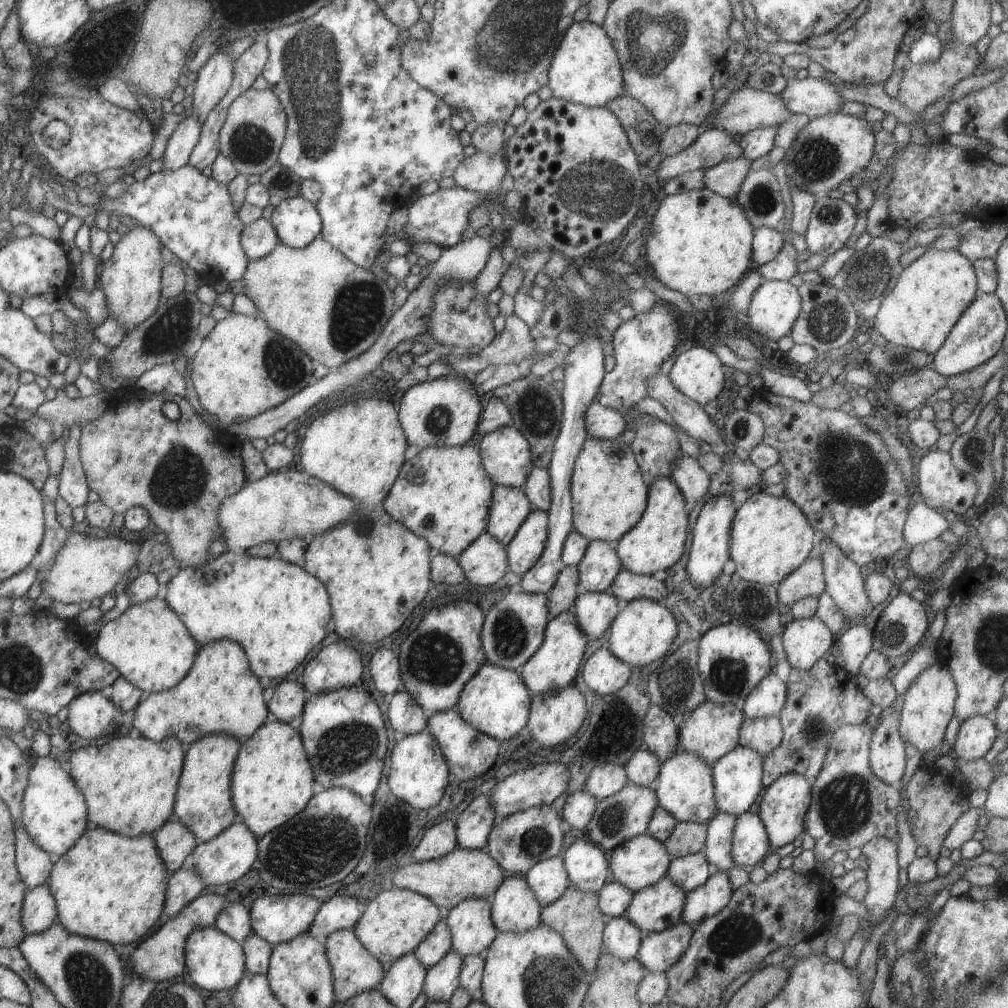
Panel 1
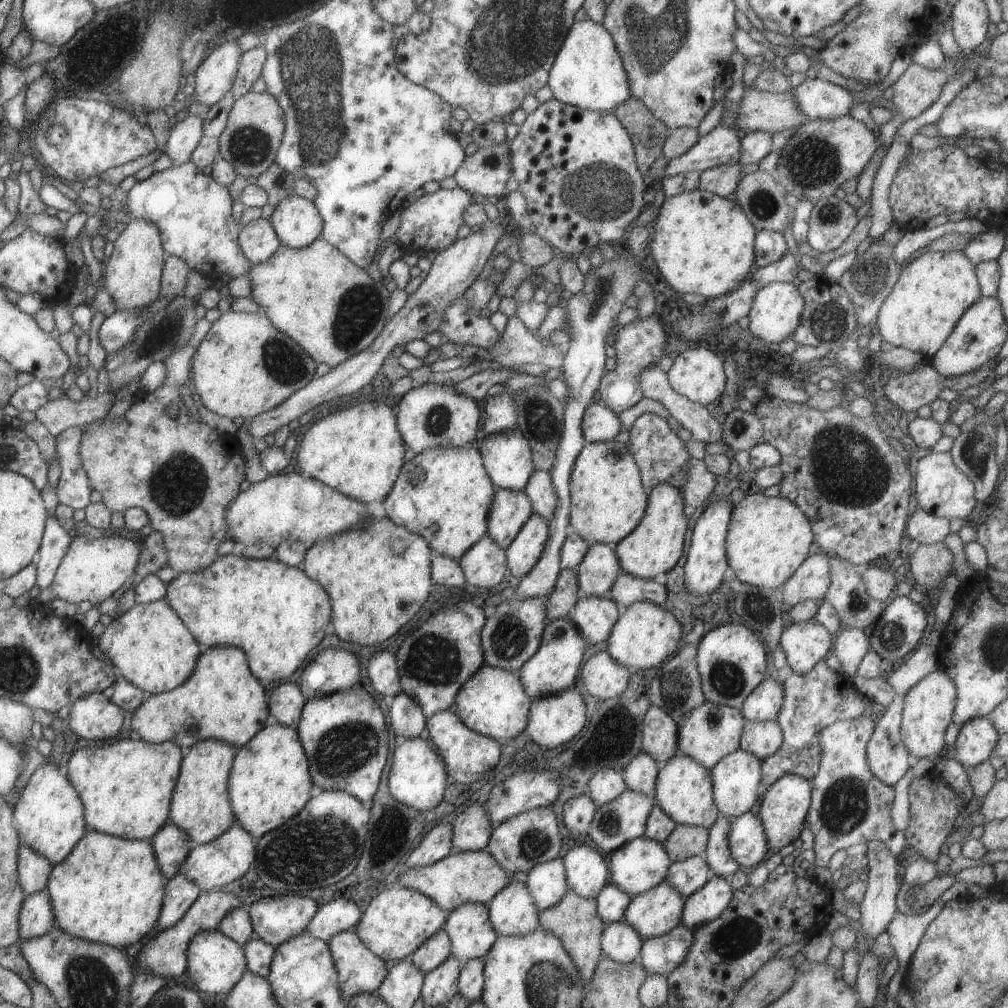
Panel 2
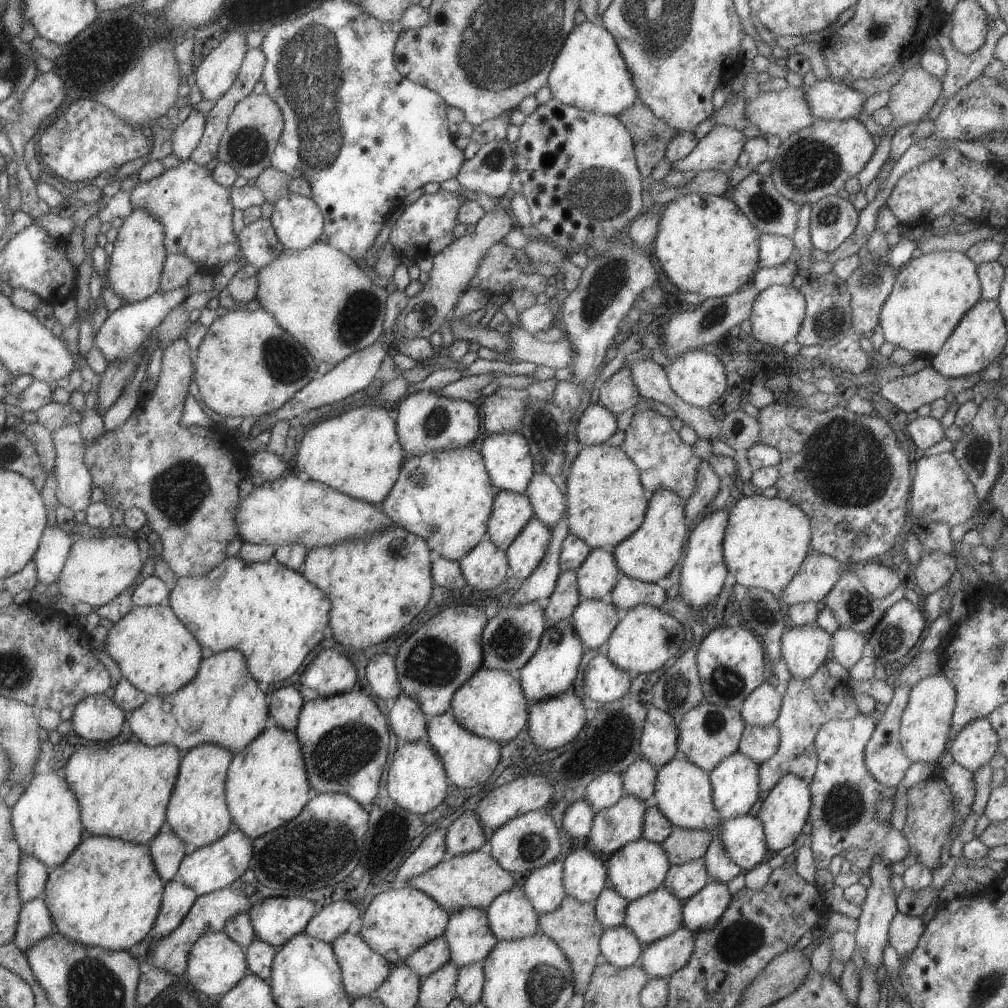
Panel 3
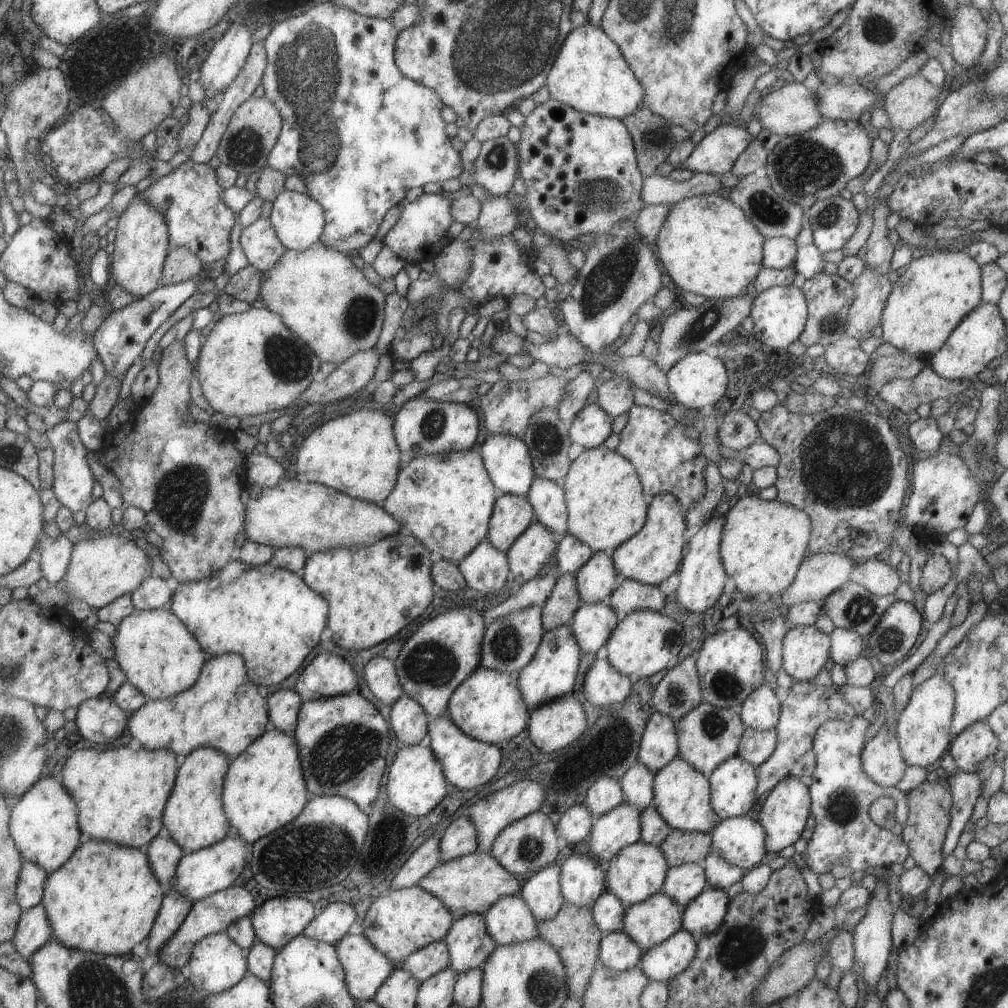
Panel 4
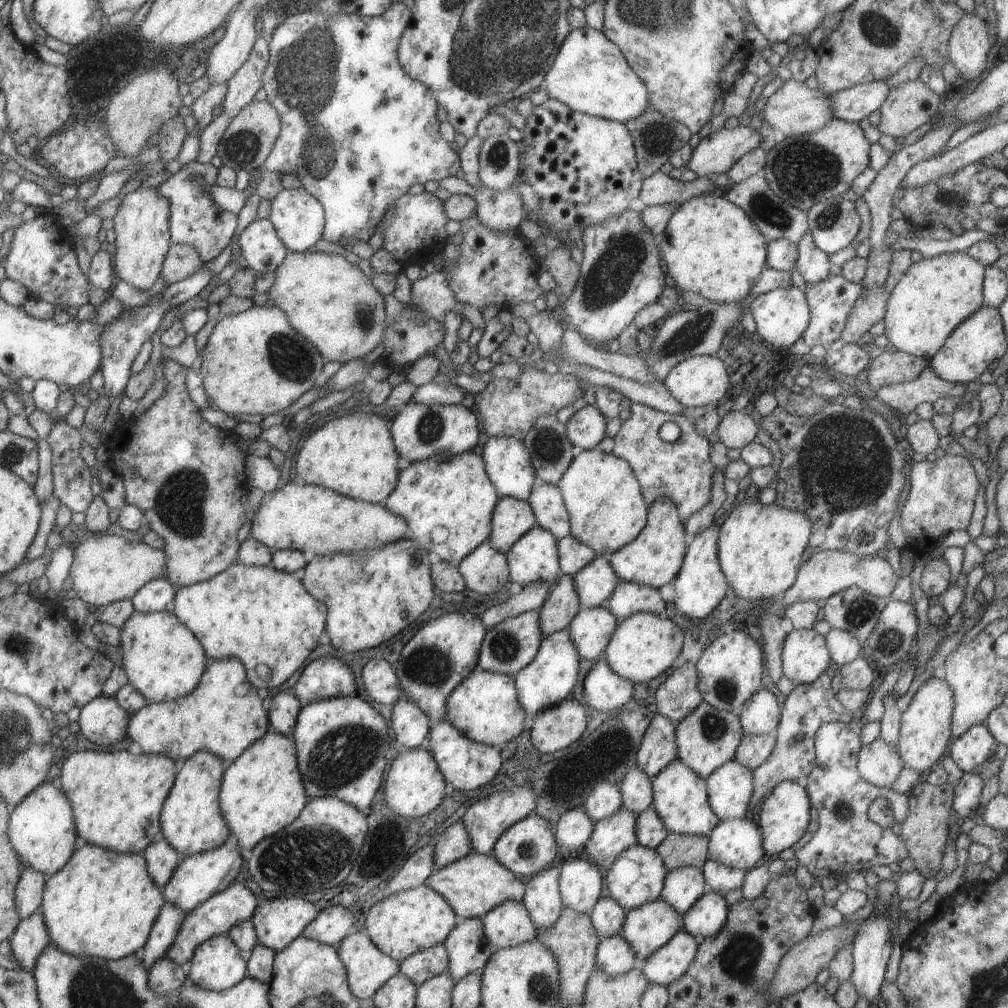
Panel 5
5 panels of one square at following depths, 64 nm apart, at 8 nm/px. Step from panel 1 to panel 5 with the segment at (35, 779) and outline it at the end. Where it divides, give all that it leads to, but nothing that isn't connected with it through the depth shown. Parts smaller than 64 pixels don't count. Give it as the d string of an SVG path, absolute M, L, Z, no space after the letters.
M45 780L11 810L7 837L21 869L32 869L47 880L67 863L75 851L77 836L67 798Z

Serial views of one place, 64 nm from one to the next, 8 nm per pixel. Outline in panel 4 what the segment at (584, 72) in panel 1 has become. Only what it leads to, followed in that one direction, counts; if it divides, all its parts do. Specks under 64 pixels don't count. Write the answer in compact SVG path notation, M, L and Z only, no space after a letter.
M591 22L569 31L547 73L544 85L551 99L591 115L622 119L643 105L644 89L629 70L619 47L600 26Z

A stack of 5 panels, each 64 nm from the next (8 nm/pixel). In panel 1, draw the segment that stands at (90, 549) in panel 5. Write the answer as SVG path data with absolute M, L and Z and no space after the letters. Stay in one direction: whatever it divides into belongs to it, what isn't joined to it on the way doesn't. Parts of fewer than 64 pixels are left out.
M72 530L67 531L65 544L59 552L55 552L53 564L47 572L38 572L40 575L40 591L47 594L53 602L69 604L89 600L96 603L100 597L112 592L115 584L126 575L133 575L136 566L138 549L119 538L96 539L82 535Z

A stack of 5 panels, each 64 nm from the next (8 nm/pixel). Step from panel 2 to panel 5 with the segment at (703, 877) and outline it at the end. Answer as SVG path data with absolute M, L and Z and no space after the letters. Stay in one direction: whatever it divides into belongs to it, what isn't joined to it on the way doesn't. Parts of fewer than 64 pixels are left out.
M689 866L668 872L660 898L674 912L683 915L707 890L700 870Z

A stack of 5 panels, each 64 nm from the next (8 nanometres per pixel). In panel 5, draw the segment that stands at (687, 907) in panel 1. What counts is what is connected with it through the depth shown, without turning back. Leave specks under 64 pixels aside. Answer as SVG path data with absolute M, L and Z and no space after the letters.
M707 890L704 896L682 915L684 931L698 940L716 936L726 924L727 914L728 905L722 896Z

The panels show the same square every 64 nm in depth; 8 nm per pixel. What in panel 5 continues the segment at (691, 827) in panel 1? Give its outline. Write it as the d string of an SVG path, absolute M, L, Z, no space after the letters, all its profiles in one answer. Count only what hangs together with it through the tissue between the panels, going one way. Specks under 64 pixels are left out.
M667 833L654 850L668 872L689 866L700 870L708 858L707 846L707 837Z

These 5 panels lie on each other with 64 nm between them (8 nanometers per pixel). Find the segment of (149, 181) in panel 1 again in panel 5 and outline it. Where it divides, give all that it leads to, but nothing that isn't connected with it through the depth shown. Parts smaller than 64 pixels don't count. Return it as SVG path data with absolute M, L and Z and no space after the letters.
M196 161L185 164L157 188L157 193L163 196L169 204L169 233L170 243L189 244L202 262L212 261L229 244L237 228L237 215L228 211L221 211L212 204L208 193L197 187L191 178L198 175L203 183L213 185L216 183L218 170L210 163L197 163Z

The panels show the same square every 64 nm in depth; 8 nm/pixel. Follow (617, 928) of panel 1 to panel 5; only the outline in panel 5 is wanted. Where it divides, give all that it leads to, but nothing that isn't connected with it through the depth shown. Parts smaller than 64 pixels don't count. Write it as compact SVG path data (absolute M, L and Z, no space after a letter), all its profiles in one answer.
M617 936L599 939L595 957L595 968L606 977L624 974L640 965L628 942Z

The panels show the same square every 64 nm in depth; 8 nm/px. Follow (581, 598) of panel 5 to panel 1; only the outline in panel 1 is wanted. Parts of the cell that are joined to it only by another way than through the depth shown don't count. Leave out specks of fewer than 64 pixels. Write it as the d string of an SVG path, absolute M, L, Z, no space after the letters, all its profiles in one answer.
M588 541L583 558L576 564L580 591L605 592L622 568L614 544Z

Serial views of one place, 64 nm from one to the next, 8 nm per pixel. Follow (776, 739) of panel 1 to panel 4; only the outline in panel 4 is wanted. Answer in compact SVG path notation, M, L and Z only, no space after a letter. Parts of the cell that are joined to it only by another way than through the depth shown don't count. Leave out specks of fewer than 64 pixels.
M776 728L767 731L745 729L739 740L736 756L753 767L760 766L777 745Z

